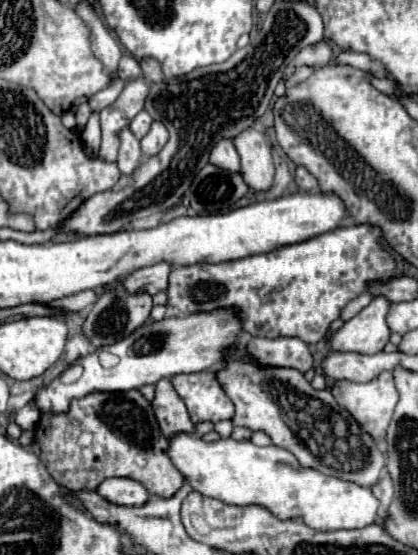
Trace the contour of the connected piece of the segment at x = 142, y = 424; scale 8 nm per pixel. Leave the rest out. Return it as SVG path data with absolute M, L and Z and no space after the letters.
M139 389L125 393L95 391L73 399L67 413L43 413L33 443L33 451L61 487L93 491L107 477L129 477L139 481L149 495L159 497L171 497L183 485L183 475L171 463L167 447L151 401Z

